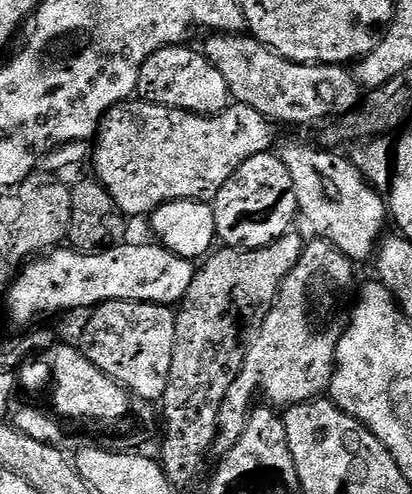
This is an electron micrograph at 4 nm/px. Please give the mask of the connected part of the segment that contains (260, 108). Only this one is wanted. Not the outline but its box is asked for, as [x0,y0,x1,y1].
[202,33,362,127]

